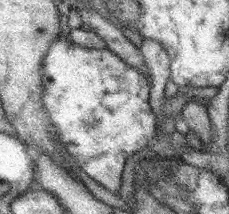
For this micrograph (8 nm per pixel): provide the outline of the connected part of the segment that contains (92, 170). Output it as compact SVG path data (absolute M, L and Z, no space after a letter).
M70 36L62 37L45 58L44 103L54 123L60 142L76 160L79 168L101 186L118 194L120 174L126 158L134 152L144 150L155 136L156 114L149 106L149 79L130 66L119 54L108 48L86 48L74 42Z

